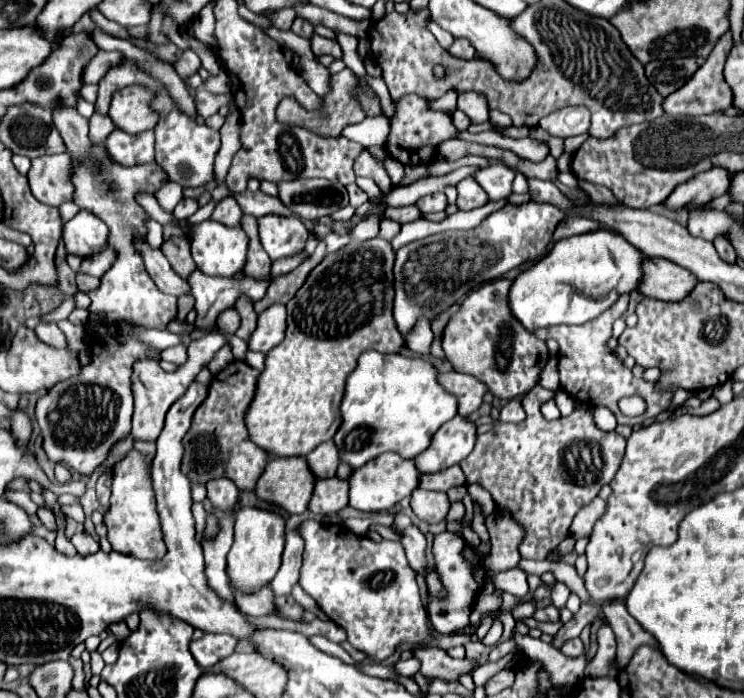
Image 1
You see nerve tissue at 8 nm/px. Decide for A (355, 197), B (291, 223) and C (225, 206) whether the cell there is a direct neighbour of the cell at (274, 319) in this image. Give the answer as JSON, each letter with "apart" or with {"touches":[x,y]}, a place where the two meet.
{"A":"apart","B":"apart","C":"apart"}

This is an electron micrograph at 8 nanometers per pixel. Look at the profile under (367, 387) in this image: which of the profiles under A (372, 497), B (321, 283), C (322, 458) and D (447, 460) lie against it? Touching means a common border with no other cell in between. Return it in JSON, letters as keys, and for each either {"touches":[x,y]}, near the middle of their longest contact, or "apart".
{"A":{"touches":[383,453]},"B":{"touches":[348,376]},"C":{"touches":[336,449]},"D":{"touches":[434,434]}}

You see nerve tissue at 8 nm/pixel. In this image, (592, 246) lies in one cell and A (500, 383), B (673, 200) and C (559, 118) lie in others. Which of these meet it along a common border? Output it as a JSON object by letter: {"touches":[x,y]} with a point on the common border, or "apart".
{"A":{"touches":[512,312]},"B":"apart","C":"apart"}

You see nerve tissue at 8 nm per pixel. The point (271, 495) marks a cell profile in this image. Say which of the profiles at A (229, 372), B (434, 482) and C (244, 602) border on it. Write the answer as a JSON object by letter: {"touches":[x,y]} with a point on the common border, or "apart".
{"A":{"touches":[260,473]},"B":"apart","C":"apart"}

